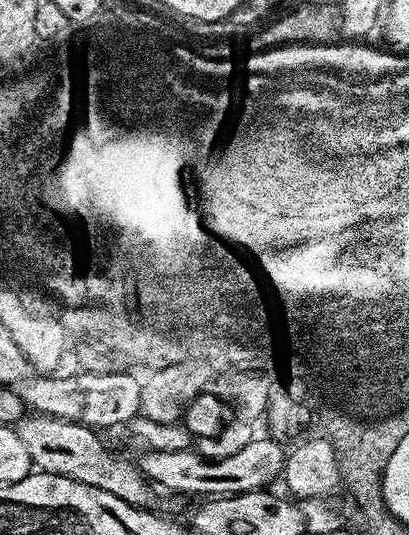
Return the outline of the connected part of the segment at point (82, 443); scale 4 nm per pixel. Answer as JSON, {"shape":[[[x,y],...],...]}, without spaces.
{"shape":[[[26,417],[19,419],[16,430],[20,441],[24,441],[25,447],[28,448],[31,464],[38,471],[63,475],[69,479],[80,481],[82,485],[92,485],[96,489],[104,489],[133,507],[150,509],[155,506],[153,504],[155,488],[150,480],[142,474],[141,466],[137,462],[129,463],[124,456],[109,451],[105,441],[98,436],[101,434],[95,428],[70,422],[67,419],[51,418],[49,420],[50,435],[41,439],[36,432],[30,431],[28,419]]]}

